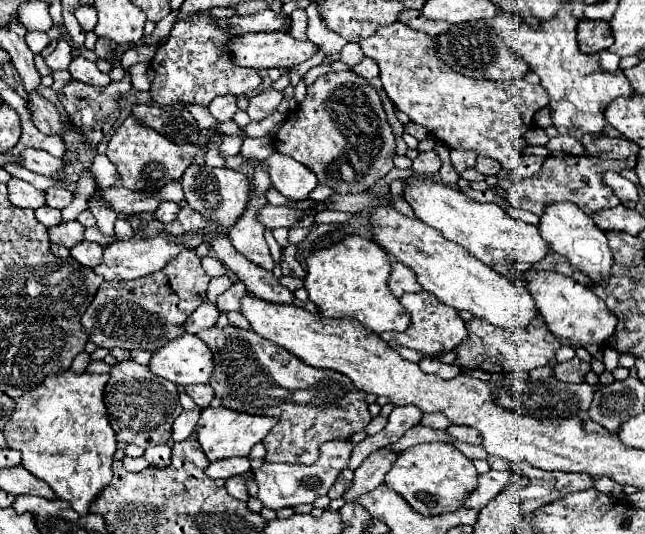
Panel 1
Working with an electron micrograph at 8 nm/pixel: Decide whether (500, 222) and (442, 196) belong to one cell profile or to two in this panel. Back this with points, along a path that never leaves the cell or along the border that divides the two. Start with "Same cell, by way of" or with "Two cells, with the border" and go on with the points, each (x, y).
Same cell, by way of (471, 209)

